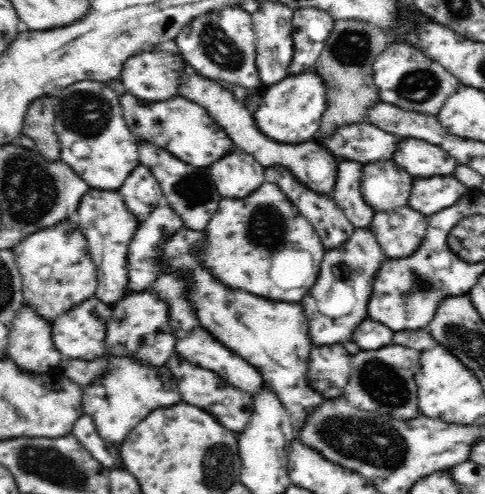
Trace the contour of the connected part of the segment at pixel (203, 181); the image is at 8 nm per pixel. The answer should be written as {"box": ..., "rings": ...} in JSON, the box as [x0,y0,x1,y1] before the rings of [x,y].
{"box":[138,141,222,231],"rings":[[[138,141],[138,151],[140,163],[154,174],[162,188],[165,204],[182,218],[183,227],[194,231],[204,230],[216,213],[219,201],[222,199],[210,175],[210,168],[194,167],[148,142]]]}

